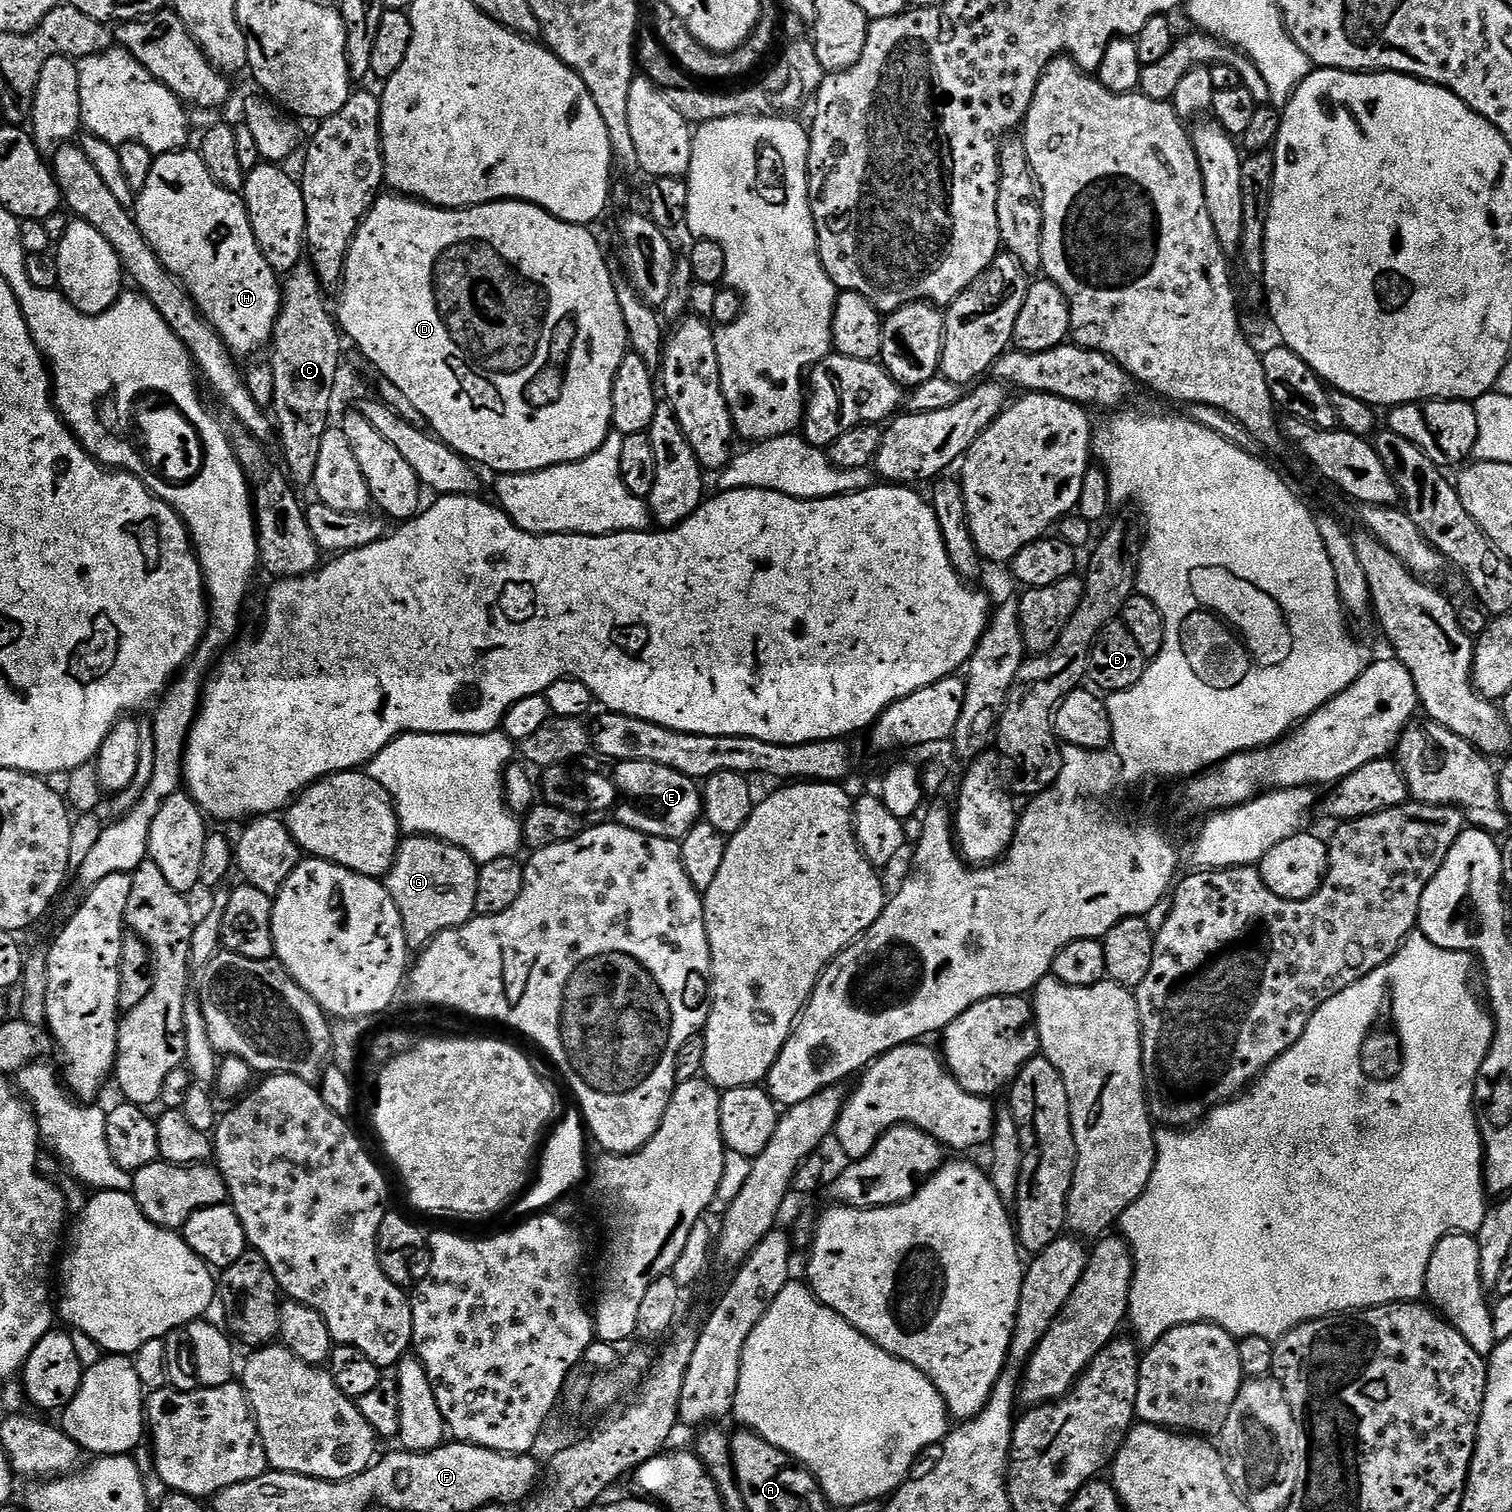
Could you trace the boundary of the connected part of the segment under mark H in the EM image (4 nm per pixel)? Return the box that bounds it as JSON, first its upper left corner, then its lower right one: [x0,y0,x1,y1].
[134,150,282,358]

